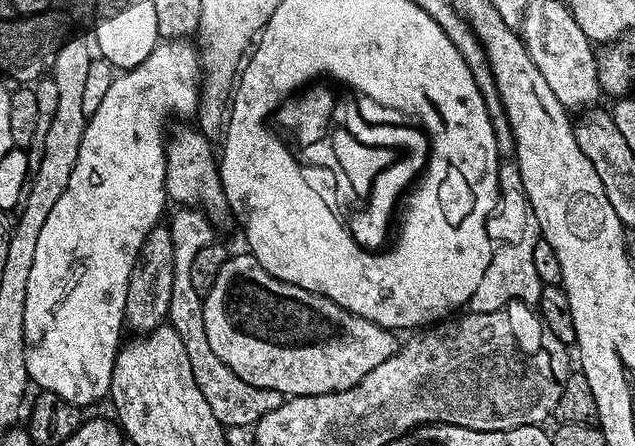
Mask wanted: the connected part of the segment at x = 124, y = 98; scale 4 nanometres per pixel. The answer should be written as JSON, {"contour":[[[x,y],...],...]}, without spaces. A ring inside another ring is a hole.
{"contour":[[[167,39],[159,42],[152,49],[146,60],[135,68],[123,70],[115,74],[104,101],[100,101],[96,113],[86,120],[86,132],[80,141],[80,157],[76,157],[76,169],[72,169],[72,177],[68,177],[68,189],[60,193],[60,201],[48,213],[48,221],[44,221],[44,229],[40,229],[40,238],[36,240],[36,258],[32,261],[32,273],[28,273],[28,289],[24,301],[24,321],[26,322],[26,368],[30,374],[30,383],[42,391],[51,391],[64,401],[73,403],[79,409],[86,409],[89,403],[105,400],[110,393],[112,369],[118,356],[118,349],[123,342],[124,320],[126,318],[126,298],[128,297],[128,281],[134,268],[136,257],[142,248],[144,237],[159,226],[162,210],[168,204],[166,193],[166,134],[169,121],[173,115],[193,116],[198,110],[198,93],[202,85],[202,60],[197,46],[193,47],[190,39]]]}

